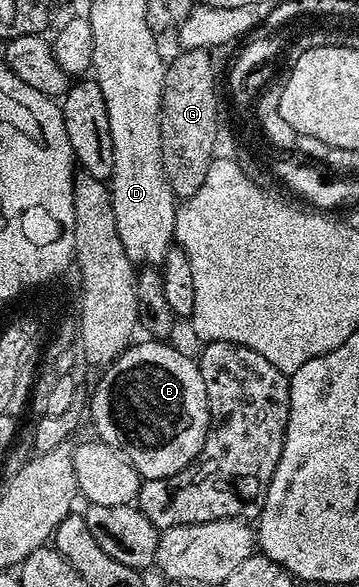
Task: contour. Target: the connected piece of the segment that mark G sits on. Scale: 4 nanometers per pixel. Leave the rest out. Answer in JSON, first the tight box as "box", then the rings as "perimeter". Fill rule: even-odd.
{"box":[161,50,221,200],"perimeter":[[[183,50],[175,59],[170,59],[165,76],[166,121],[161,121],[163,163],[169,184],[179,200],[192,198],[197,188],[205,184],[205,172],[209,172],[209,164],[215,159],[211,152],[211,143],[215,137],[215,122],[221,117],[221,110],[219,94],[215,91],[215,62],[211,57],[206,50]]]}

